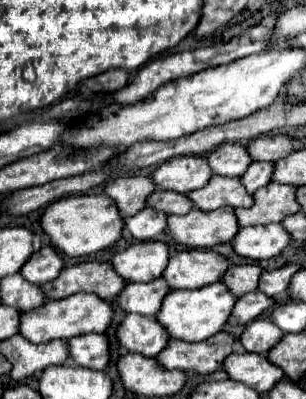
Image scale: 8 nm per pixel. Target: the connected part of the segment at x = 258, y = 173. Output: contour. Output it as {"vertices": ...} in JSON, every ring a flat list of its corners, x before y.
{"vertices":[[252,162,248,166,248,172,242,174,240,182,244,184,246,190,250,190,250,194,254,194,258,188,262,188,270,182,270,174,272,174,270,162]]}

